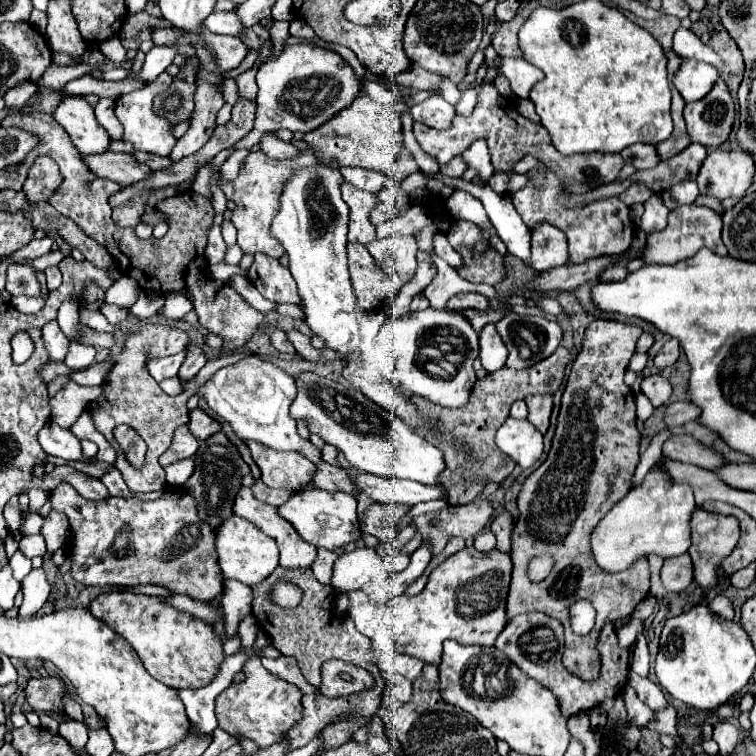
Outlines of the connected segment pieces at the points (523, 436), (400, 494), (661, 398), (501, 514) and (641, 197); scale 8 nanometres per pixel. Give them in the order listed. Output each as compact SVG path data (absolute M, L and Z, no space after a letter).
M508 417L496 433L496 445L522 469L532 467L542 455L542 435L526 419Z
M356 475L356 485L364 489L364 493L378 501L378 503L410 503L416 505L420 501L434 501L448 497L446 487L428 487L424 483L416 481L404 481L404 479L384 479L376 475Z
M648 375L642 379L642 393L650 399L654 407L662 407L664 403L668 403L672 387L664 375Z
M498 509L496 511L496 517L492 519L492 523L490 523L490 531L496 535L496 539L498 539L498 549L500 551L510 551L510 533L512 533L512 529L514 529L514 521L512 521L512 515L510 513L506 513L504 509Z
M636 181L636 183L632 183L632 185L620 195L620 201L630 207L630 205L636 205L636 203L646 203L650 195L652 195L652 191L650 191L644 183Z

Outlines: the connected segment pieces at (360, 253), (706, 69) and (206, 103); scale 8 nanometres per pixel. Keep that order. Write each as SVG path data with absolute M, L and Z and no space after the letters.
M348 243L348 267L356 305L362 311L374 311L386 301L394 301L402 283L396 277L384 275L372 261L368 249L360 243Z
M684 61L674 77L674 87L680 91L682 99L692 103L700 101L714 87L718 71L702 61Z
M196 81L196 107L194 107L194 117L188 133L178 139L174 145L170 159L178 161L188 157L190 153L196 153L212 135L216 127L216 113L224 105L222 95L216 91L216 85L206 83L206 81Z

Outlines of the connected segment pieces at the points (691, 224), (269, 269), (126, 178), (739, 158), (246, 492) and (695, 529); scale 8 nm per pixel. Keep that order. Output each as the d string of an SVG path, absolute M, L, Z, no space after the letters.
M680 205L670 211L668 215L668 227L664 231L656 231L648 235L648 243L642 251L642 261L646 265L672 265L676 261L684 261L692 257L700 247L708 247L716 251L718 255L728 255L726 247L720 239L722 233L722 215L708 207L700 205Z
M254 255L250 267L252 285L272 303L298 303L297 285L290 271L280 265L278 259L268 255Z
M104 151L104 155L82 155L82 159L88 171L96 173L96 177L116 181L124 187L150 175L150 169L146 165L134 161L134 157L126 153Z
M712 151L704 159L698 173L700 195L714 197L718 201L730 197L744 197L752 183L754 161L746 151Z
M240 487L234 507L234 515L240 515L248 521L252 521L262 533L270 535L278 547L280 547L280 565L282 567L310 567L316 559L316 547L310 543L304 543L300 535L296 535L296 529L292 523L288 523L280 513L278 507L268 505L252 495L248 487Z
M696 509L692 515L692 547L688 549L694 565L694 581L702 589L718 587L718 567L722 559L726 559L740 539L740 525L736 517L726 517L720 513L710 513L704 509Z

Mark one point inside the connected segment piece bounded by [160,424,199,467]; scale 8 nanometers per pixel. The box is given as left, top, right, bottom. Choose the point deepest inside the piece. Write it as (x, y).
(184, 444)

